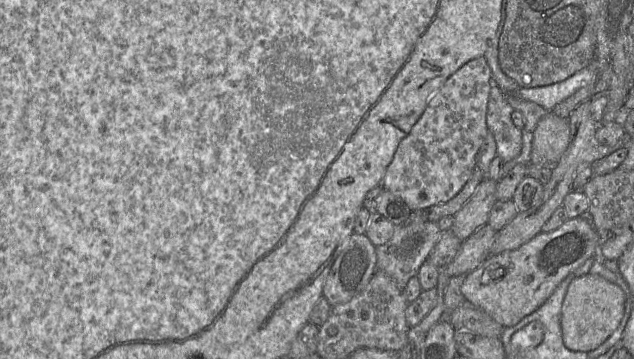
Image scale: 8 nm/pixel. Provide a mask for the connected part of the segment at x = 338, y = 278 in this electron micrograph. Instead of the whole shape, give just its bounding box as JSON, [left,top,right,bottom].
[323,233,376,306]

